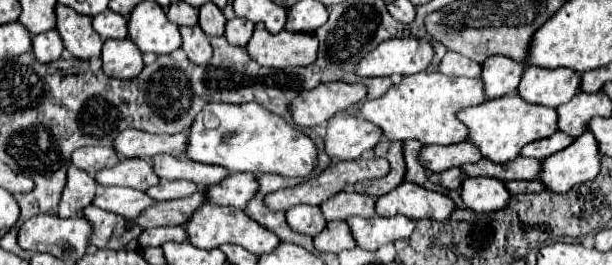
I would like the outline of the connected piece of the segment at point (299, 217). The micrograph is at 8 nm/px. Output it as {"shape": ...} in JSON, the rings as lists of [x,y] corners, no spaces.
{"shape":[[[295,205],[287,211],[287,223],[293,231],[305,233],[315,237],[319,231],[325,229],[327,221],[317,205]]]}

